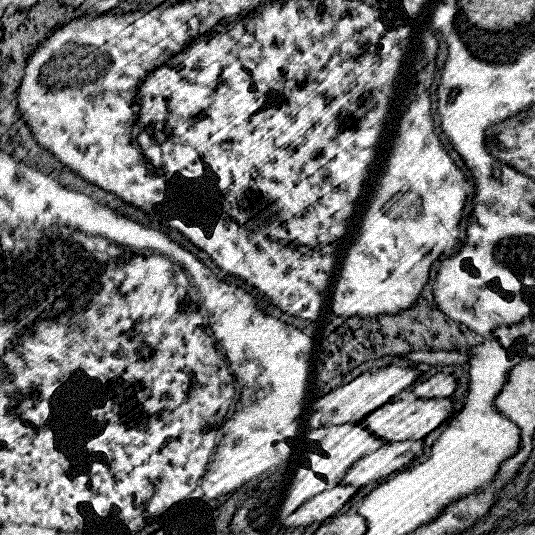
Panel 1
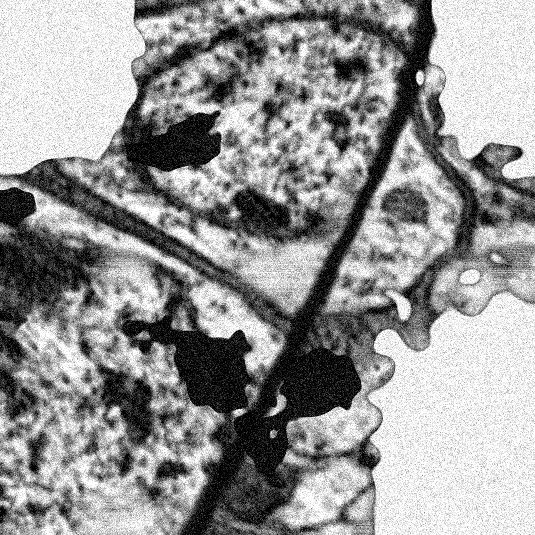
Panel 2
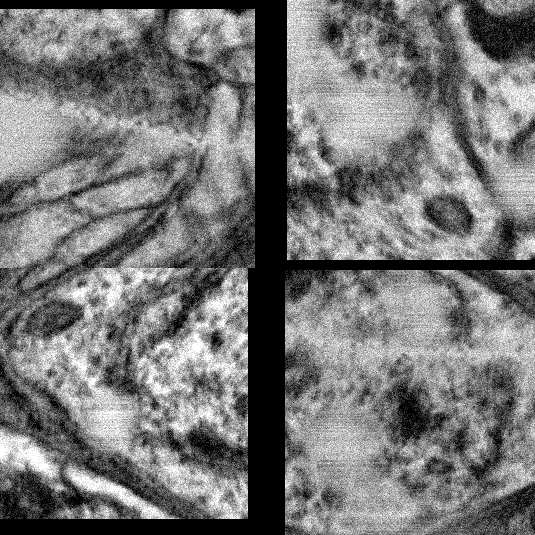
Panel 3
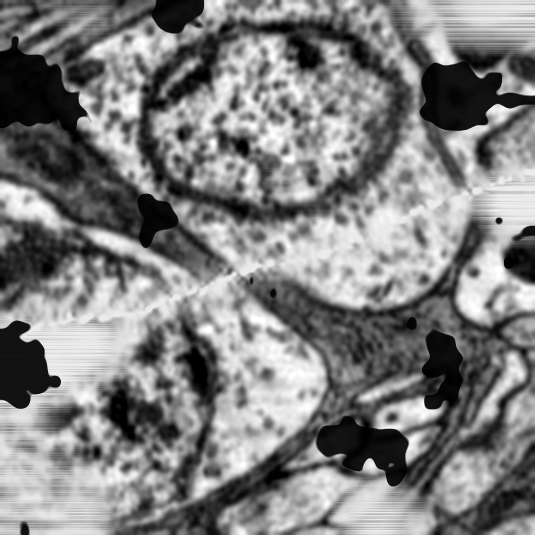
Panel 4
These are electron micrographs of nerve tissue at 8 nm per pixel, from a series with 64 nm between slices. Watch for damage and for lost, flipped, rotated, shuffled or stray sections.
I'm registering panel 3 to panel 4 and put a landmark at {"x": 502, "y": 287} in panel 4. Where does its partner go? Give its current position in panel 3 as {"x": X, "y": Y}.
{"x": 209, "y": 21}

